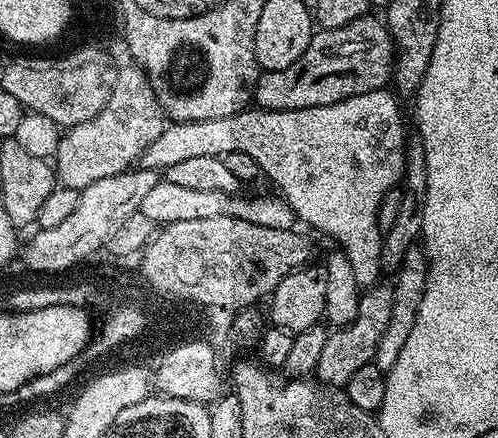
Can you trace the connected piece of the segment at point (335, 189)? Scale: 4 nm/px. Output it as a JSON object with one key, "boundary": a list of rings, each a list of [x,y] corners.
{"boundary":[[[382,90],[359,94],[331,106],[311,106],[303,110],[267,110],[250,107],[227,118],[211,118],[203,122],[169,122],[163,134],[143,150],[139,164],[143,168],[164,170],[187,158],[225,157],[232,152],[249,154],[255,158],[260,175],[281,188],[283,197],[294,217],[310,224],[317,232],[338,240],[340,251],[347,254],[347,262],[355,270],[355,282],[361,289],[372,288],[382,279],[381,241],[383,234],[377,225],[379,206],[388,192],[398,187],[405,178],[405,120],[401,117],[398,97]]]}

